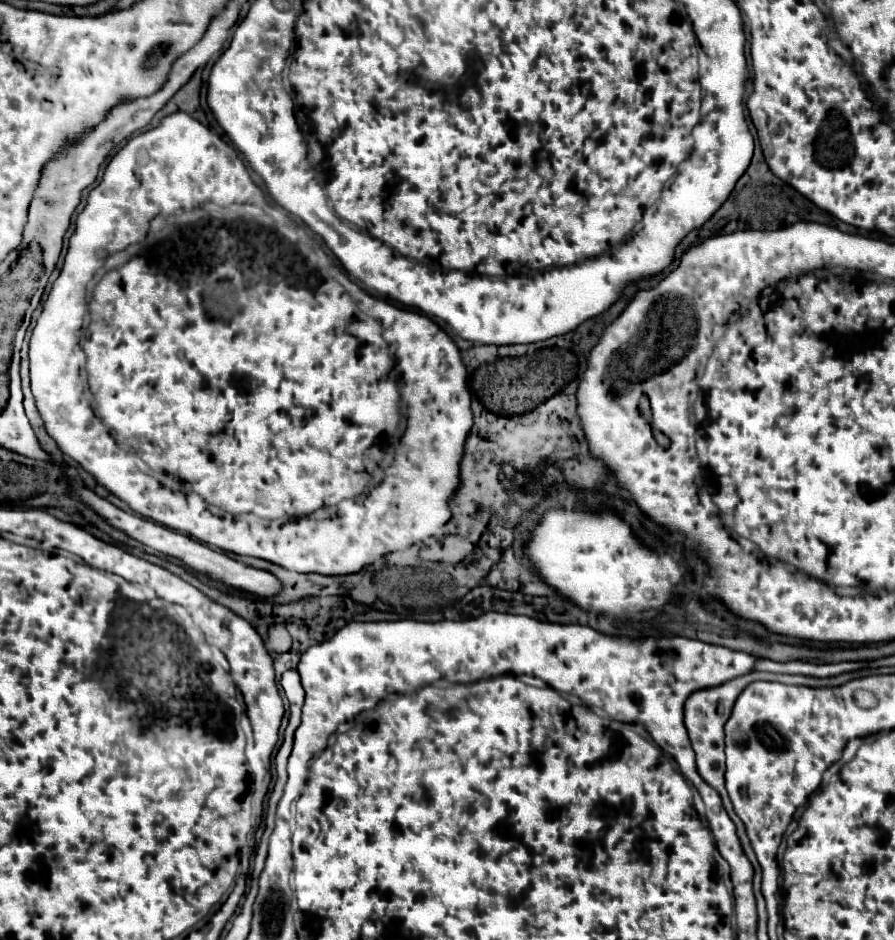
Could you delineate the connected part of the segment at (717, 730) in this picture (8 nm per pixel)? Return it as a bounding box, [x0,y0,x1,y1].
[685,671,861,811]

